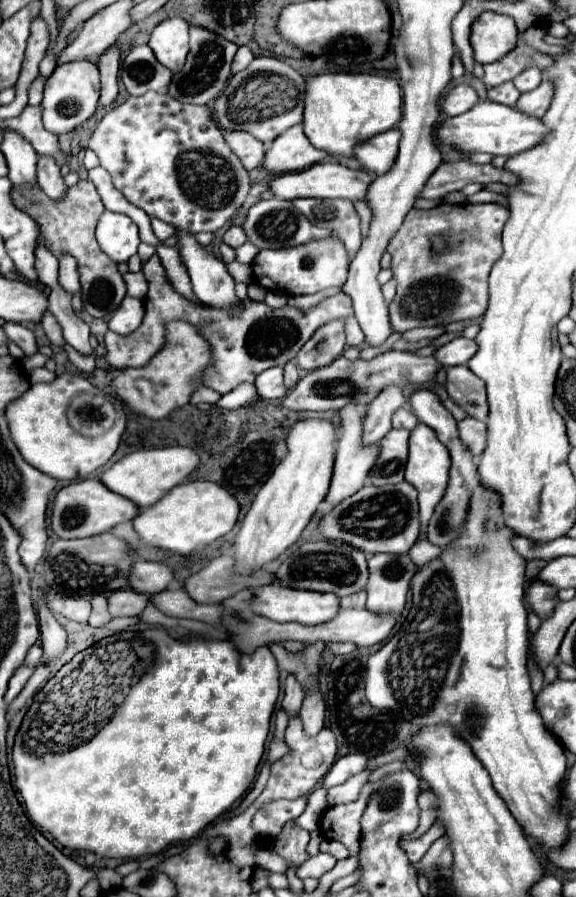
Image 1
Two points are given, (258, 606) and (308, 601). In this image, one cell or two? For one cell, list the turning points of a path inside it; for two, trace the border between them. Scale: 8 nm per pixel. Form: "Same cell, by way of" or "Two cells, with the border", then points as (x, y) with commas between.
Same cell, by way of (264, 607)

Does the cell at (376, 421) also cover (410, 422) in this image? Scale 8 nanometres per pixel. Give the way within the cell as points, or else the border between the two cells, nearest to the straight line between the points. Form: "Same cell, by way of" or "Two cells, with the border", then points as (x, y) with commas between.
Two cells, with the border (392, 429), (392, 417), (394, 416), (394, 413), (396, 411), (399, 411), (399, 408), (404, 408), (407, 406)

